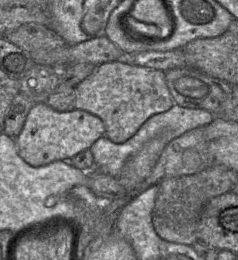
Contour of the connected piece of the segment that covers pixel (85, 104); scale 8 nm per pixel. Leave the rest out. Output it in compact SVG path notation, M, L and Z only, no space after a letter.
M119 59L97 66L88 78L75 87L74 108L99 117L105 126L104 136L117 144L130 139L150 117L164 113L174 105L166 84L165 71L138 66L126 59Z

